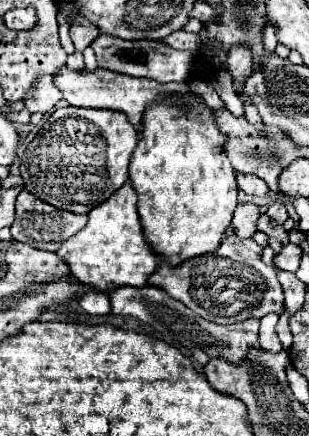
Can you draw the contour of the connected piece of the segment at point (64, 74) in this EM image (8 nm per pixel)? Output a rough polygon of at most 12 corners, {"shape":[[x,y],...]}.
{"shape":[[62,66],[54,86],[70,106],[118,110],[140,128],[166,86],[112,70]]}

